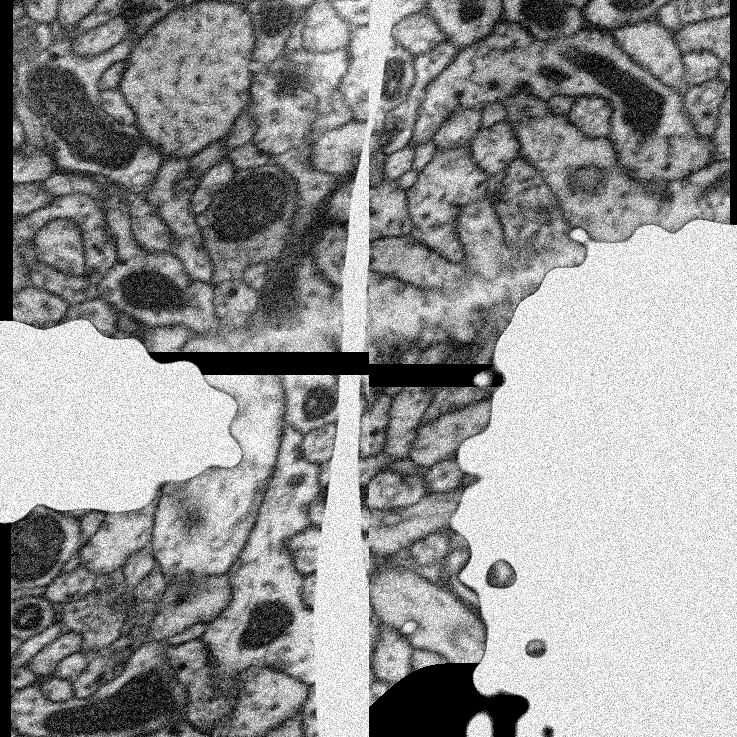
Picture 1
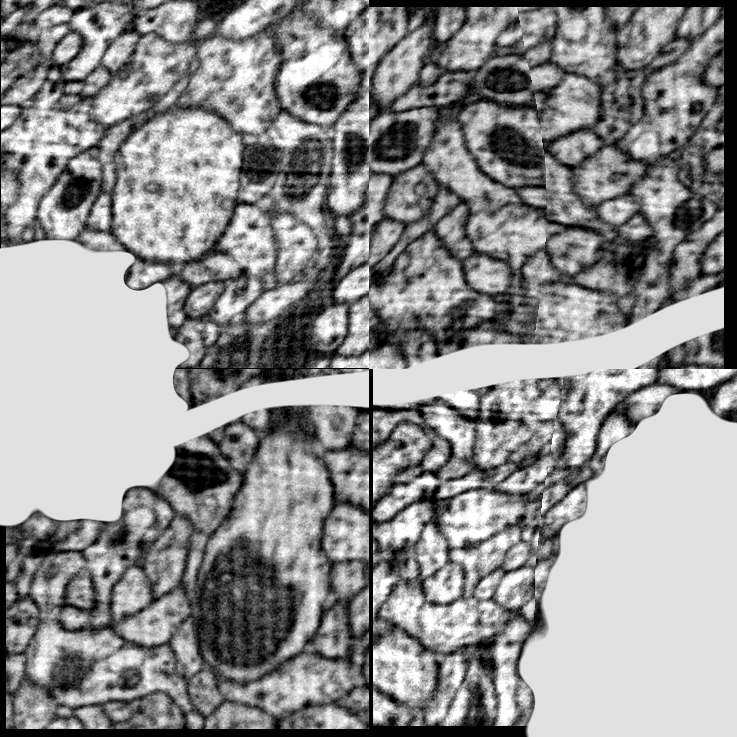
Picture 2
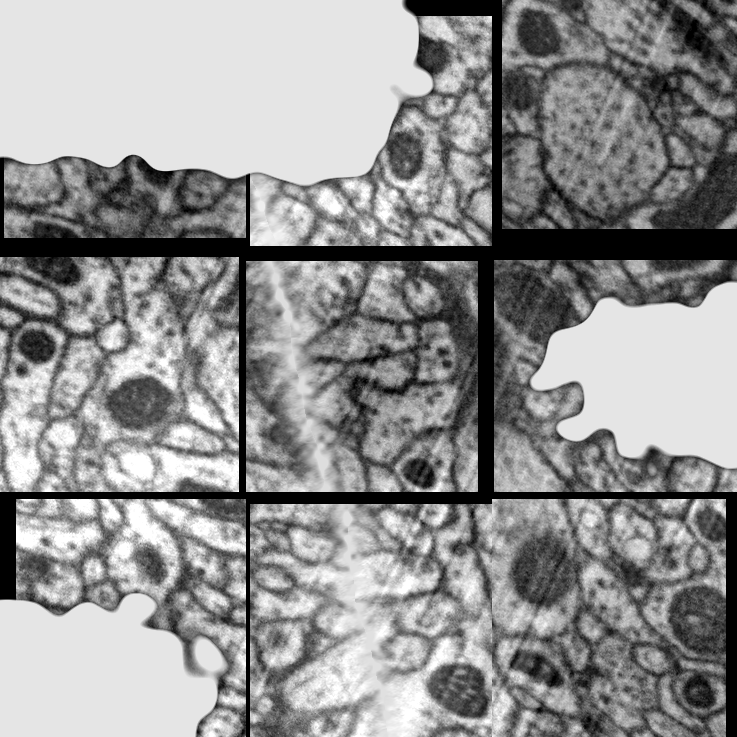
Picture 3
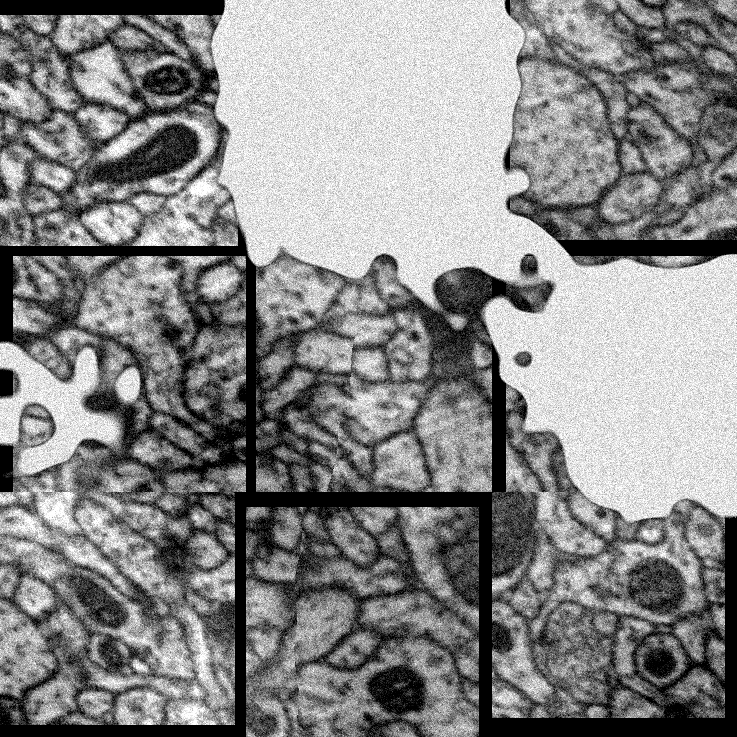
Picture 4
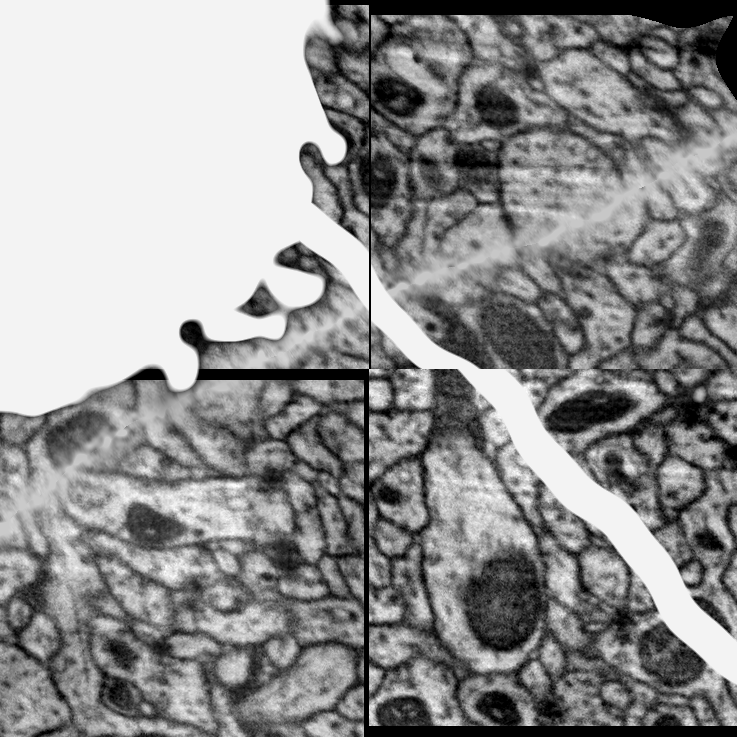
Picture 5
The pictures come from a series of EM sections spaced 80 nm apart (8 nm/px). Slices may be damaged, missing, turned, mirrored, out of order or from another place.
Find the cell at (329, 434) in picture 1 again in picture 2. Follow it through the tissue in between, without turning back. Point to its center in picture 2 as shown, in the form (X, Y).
(346, 579)

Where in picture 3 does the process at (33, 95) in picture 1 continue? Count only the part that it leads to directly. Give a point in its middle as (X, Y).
(710, 214)

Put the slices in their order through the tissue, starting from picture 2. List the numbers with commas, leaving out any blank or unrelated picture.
2, 4, 5, 3, 1

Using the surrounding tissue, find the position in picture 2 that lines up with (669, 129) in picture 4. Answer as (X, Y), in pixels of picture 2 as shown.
(58, 184)

